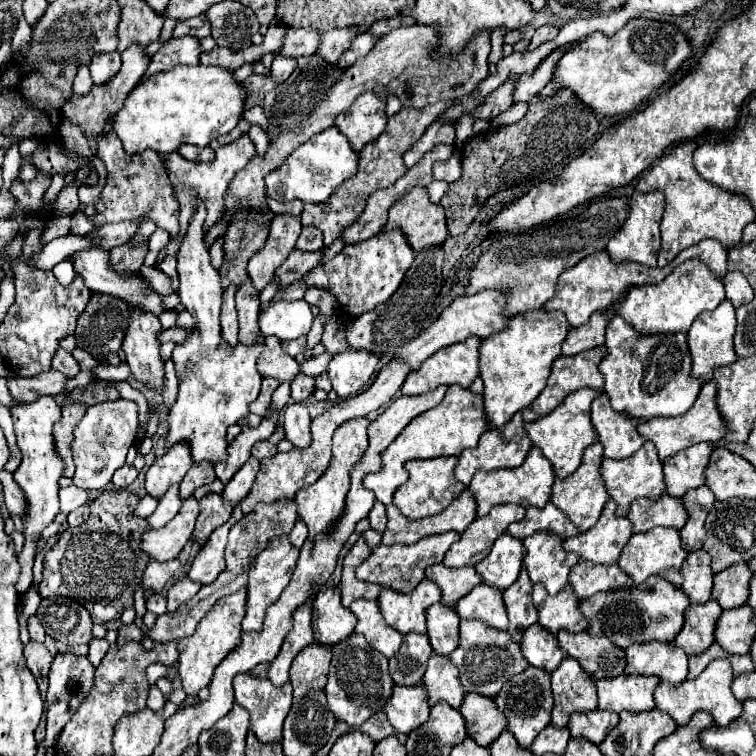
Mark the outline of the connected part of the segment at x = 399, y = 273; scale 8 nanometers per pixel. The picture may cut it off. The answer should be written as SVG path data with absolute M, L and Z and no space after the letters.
M391 230L391 232L379 232L375 238L359 242L355 246L345 246L331 262L325 266L313 268L303 280L313 286L325 286L333 292L335 298L339 298L341 310L345 314L355 314L347 318L357 318L363 312L371 312L381 302L387 302L393 292L399 288L405 272L413 264L415 252L411 252L405 236L401 230Z

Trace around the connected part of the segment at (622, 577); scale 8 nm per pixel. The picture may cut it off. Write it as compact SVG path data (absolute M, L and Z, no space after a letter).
M579 562L571 574L569 584L573 586L575 594L585 600L597 592L607 592L615 588L631 588L631 576L627 576L617 564L603 566L603 564L591 564L591 562Z

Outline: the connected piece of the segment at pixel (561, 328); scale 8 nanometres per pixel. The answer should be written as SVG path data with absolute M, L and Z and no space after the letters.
M527 310L511 316L507 322L509 324L501 332L481 340L479 348L479 376L485 386L483 398L491 428L507 424L515 412L529 406L541 394L549 378L551 364L561 356L561 344L567 336L567 318L559 310Z

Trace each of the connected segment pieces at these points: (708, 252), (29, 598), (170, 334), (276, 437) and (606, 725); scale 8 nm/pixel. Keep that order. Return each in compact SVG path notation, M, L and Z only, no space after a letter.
M703 240L699 244L695 244L693 248L683 250L673 260L673 268L677 268L679 264L683 264L689 258L703 260L717 276L725 276L727 274L727 252L725 252L723 244L719 244L719 240Z
M33 586L29 588L27 594L23 594L23 596L19 598L19 630L21 630L21 644L23 644L23 646L29 642L27 620L29 620L29 616L35 614L39 602L41 602L41 596L39 596L39 592L37 592Z
M169 328L169 330L163 330L161 334L159 334L159 338L161 338L161 342L181 342L181 340L185 340L187 338L187 332L189 330L185 330L185 328Z
M279 426L279 428L273 432L273 436L271 436L271 438L261 440L261 442L257 442L257 444L253 446L251 456L255 456L257 460L263 460L263 458L275 456L275 454L277 454L277 444L279 444L283 438L285 438L285 436L283 436L283 428Z
M593 710L593 712L573 712L567 726L573 738L587 738L593 744L601 744L603 738L617 724L619 724L619 714Z

